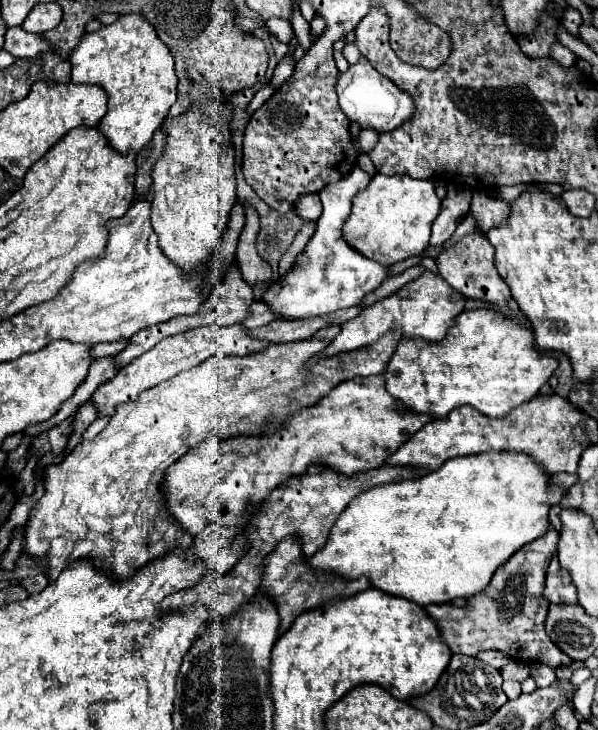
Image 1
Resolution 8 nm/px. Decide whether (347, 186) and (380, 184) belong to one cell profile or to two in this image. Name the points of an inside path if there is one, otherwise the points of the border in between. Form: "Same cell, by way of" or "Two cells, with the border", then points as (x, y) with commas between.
Two cells, with the border (372, 175), (367, 188), (355, 196), (350, 218), (347, 218), (347, 222), (343, 226), (343, 234), (347, 241)

